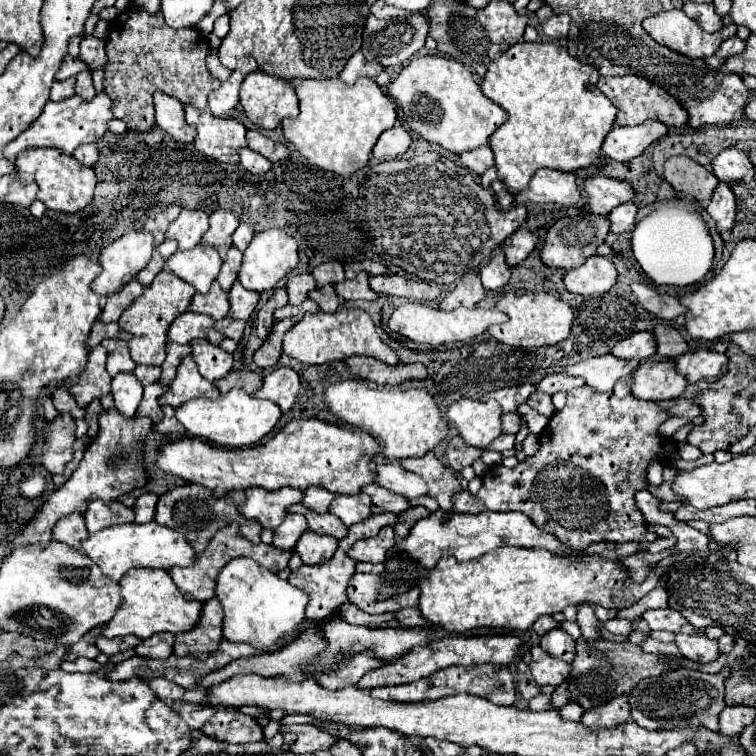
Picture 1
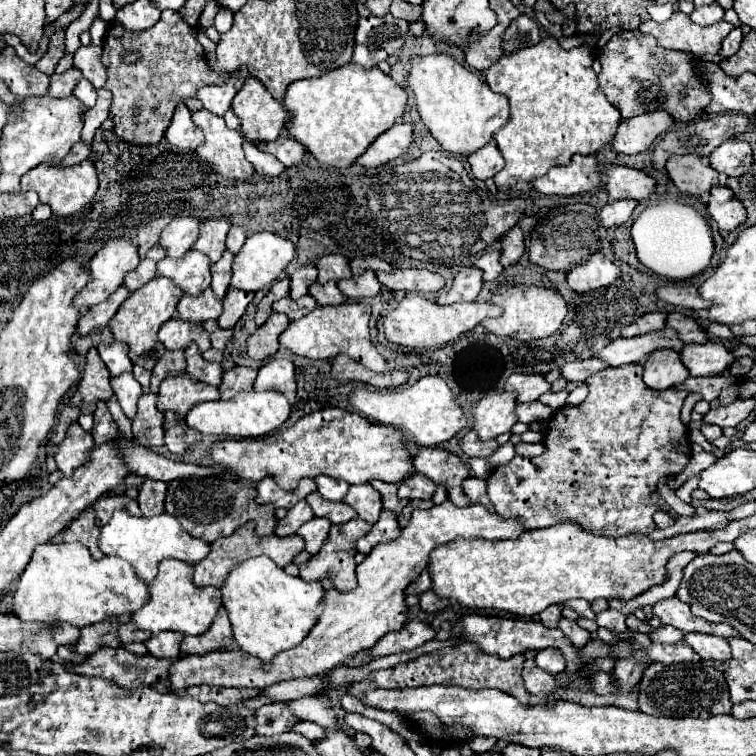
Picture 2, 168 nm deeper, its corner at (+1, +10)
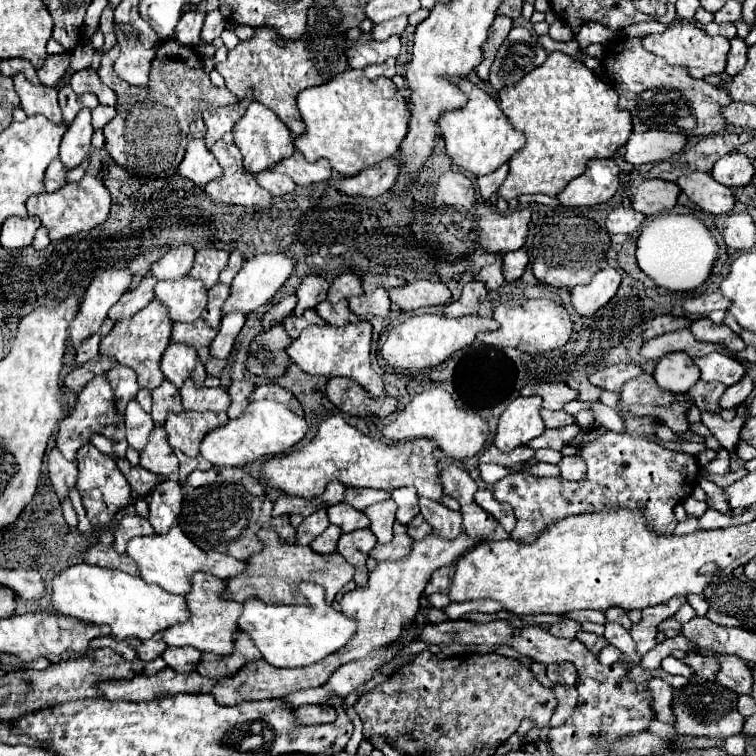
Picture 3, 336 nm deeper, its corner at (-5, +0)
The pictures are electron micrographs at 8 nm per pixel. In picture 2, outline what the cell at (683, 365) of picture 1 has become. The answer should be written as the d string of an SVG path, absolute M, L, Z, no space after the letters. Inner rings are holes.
M717 342L707 344L685 344L681 350L681 360L685 362L691 376L717 376L725 374L731 364L735 362L735 356Z

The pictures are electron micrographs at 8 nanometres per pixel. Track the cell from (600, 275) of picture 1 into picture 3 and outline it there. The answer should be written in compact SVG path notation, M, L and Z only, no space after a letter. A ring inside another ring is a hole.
M603 268L593 276L591 284L575 286L571 290L571 304L581 316L589 316L615 296L619 284L621 284L621 274L613 268Z

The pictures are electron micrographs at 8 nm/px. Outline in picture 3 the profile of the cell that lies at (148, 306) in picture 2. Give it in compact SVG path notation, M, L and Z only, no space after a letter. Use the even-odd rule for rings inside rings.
M155 298L151 304L147 304L143 310L139 310L135 316L115 322L113 330L101 340L101 354L109 354L117 362L133 368L137 372L139 386L153 390L165 380L163 372L159 370L159 362L161 362L165 348L169 346L171 328L173 328L173 322L171 322L171 318L167 318L167 306L163 306L163 302L159 302Z

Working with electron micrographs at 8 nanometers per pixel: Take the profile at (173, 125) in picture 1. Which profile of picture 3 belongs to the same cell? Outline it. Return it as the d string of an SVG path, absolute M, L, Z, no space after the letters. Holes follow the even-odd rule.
M195 138L187 144L185 158L179 164L179 174L193 180L197 186L205 186L209 180L221 176L221 166L207 150L203 138Z

